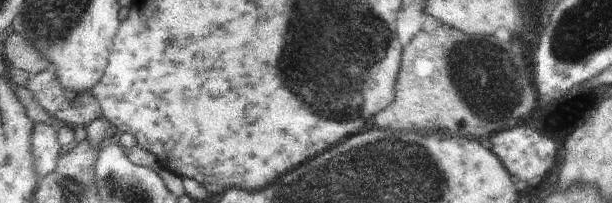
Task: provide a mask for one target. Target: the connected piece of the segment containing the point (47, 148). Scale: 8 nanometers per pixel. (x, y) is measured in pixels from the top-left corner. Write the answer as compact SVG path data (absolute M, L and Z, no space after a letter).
M51 117L49 122L34 124L32 132L32 151L36 158L36 171L42 178L49 174L59 162L62 144L58 139L58 130L61 125L59 120Z

